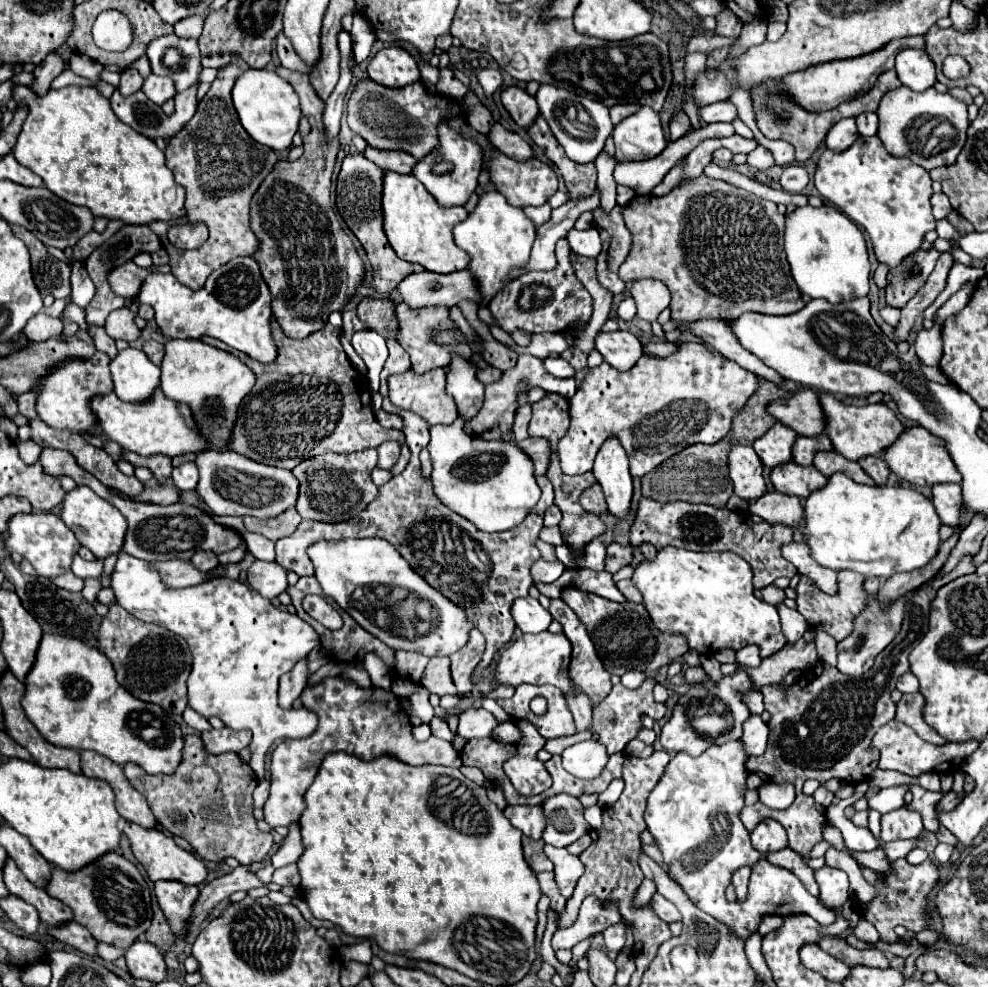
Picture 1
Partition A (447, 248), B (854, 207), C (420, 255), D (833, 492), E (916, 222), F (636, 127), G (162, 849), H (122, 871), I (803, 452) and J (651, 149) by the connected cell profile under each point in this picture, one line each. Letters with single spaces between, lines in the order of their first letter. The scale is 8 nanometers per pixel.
A C
B E
D
F J
G
H
I

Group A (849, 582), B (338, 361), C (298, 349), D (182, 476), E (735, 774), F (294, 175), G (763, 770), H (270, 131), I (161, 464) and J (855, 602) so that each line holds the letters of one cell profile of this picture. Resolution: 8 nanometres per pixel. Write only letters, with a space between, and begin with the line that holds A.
A J
B C
D
E
F
G
H
I

